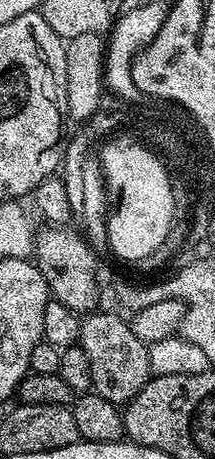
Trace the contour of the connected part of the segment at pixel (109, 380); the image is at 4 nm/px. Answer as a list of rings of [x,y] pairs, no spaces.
[[[95,309],[82,319],[78,343],[88,353],[88,365],[92,368],[93,394],[104,397],[109,403],[125,405],[152,378],[149,369],[149,346],[132,333],[125,318],[110,311]]]

